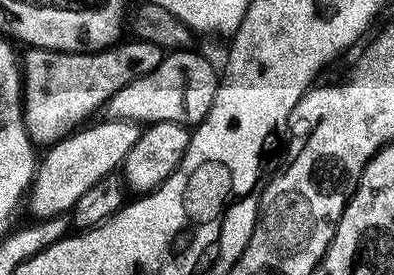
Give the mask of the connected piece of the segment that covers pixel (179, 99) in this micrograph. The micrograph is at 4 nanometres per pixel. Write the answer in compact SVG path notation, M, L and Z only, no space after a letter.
M170 52L163 57L160 68L148 76L128 84L104 107L107 119L115 122L137 122L155 126L161 122L197 128L214 107L220 81L219 71L206 58L195 52Z

